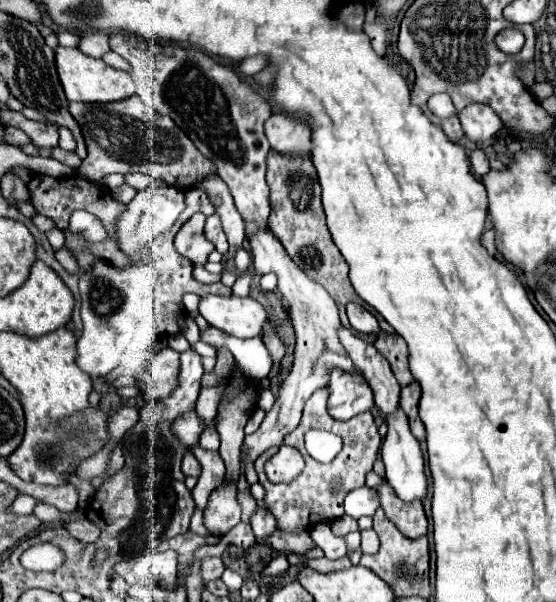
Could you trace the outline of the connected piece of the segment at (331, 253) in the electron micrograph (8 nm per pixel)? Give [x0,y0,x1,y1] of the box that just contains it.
[266,153,360,333]

